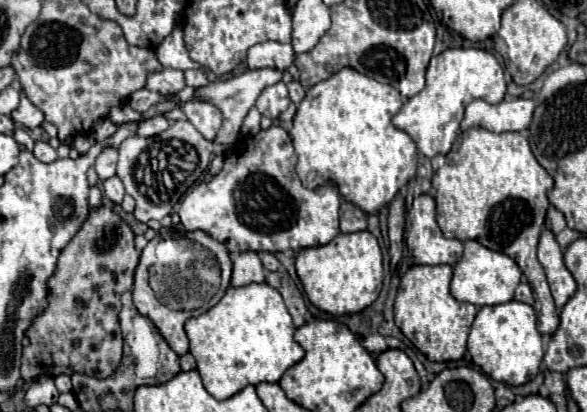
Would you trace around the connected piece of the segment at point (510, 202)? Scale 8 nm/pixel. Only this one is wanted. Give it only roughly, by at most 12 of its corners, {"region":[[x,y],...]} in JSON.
{"region":[[462,132],[431,164],[444,236],[512,256],[560,326],[536,246],[554,180],[520,132]]}

